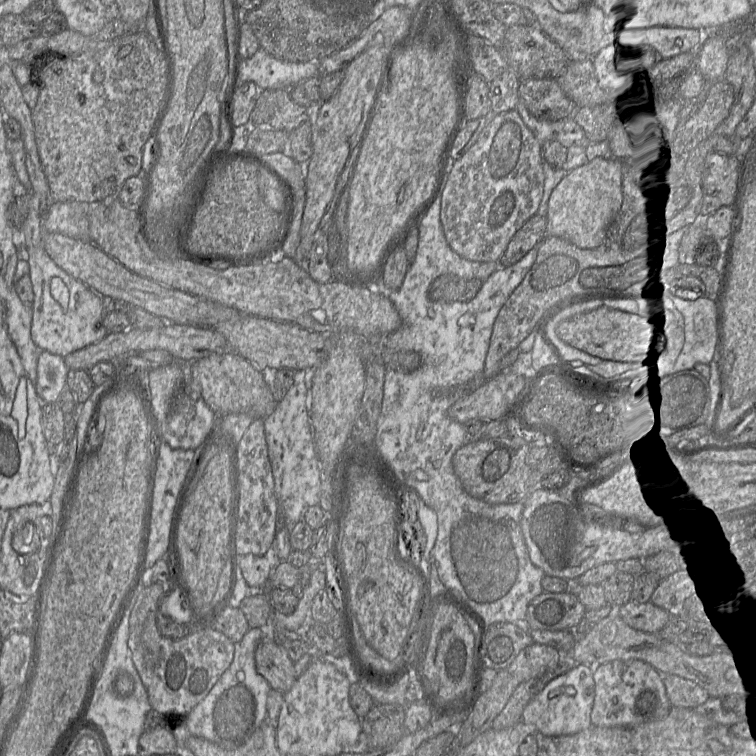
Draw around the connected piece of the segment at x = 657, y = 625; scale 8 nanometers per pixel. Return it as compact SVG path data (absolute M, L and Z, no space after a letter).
M630 601L619 607L619 613L624 620L635 629L645 632L659 632L671 619L671 614L652 601Z

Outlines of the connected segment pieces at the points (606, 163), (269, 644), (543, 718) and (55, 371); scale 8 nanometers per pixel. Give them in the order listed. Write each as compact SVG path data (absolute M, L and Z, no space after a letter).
M596 157L569 171L552 191L547 209L547 235L562 238L580 248L597 248L605 240L622 201L621 162L613 157Z
M262 640L255 650L257 672L269 683L272 690L286 693L297 680L297 666L286 650L274 640Z
M578 664L568 672L551 680L526 705L521 720L534 725L547 736L571 735L596 726L591 716L595 700L594 671L595 668Z
M45 350L40 352L35 388L44 402L56 402L62 389L66 386L68 371L64 357Z

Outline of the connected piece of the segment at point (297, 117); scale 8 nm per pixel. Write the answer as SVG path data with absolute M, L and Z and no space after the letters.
M275 89L260 91L250 120L259 128L290 133L308 118L308 110L292 100L288 89Z

